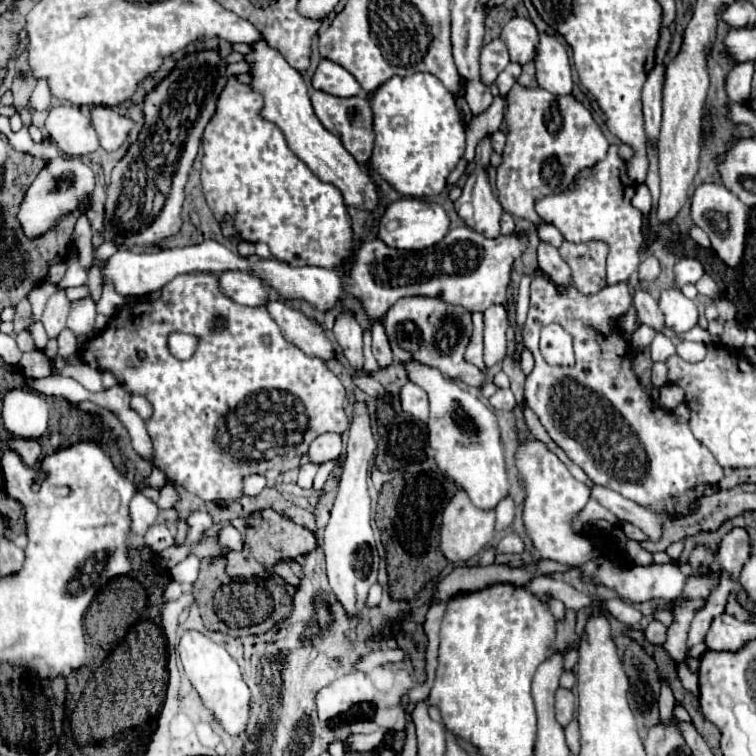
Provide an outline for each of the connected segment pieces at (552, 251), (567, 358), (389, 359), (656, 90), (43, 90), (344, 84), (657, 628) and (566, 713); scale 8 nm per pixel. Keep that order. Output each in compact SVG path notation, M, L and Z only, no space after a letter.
M541 241L537 247L537 259L539 259L539 267L545 273L549 273L555 283L567 283L571 279L571 271L567 269L567 263L559 257L559 251L553 245Z
M547 325L541 329L541 355L549 365L573 365L571 335L561 325Z
M381 317L371 319L371 333L373 333L373 355L375 355L375 359L379 361L381 367L391 365L393 363L393 355L391 355L391 347L389 347Z
M655 65L647 81L643 85L643 115L645 115L645 133L649 143L657 143L659 127L661 127L661 99L663 99L663 81L665 81L665 65Z
M37 81L37 87L29 99L29 107L35 111L45 111L49 103L51 103L51 93L47 89L47 81Z
M329 59L319 61L311 83L315 89L325 91L335 97L353 97L361 93L361 87L353 79L353 75Z
M649 623L647 625L647 629L645 629L645 637L647 637L647 641L649 643L653 643L653 645L661 645L663 643L663 637L665 637L665 631L667 631L667 627L663 625L663 623Z
M557 689L555 693L555 713L557 713L557 721L565 727L575 713L575 703L573 703L573 693L569 689Z

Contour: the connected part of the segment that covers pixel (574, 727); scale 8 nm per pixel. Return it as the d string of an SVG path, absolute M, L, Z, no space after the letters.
M573 719L567 727L565 727L565 735L567 735L567 745L571 749L571 753L579 753L579 721Z

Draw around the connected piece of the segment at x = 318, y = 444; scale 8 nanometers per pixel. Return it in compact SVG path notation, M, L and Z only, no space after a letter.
M325 433L325 435L319 435L311 447L309 447L309 461L311 463L317 463L317 465L323 465L335 457L339 457L341 453L341 435L337 433Z

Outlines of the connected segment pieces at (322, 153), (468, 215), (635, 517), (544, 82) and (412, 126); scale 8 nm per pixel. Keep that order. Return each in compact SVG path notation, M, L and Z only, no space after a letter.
M261 37L255 43L251 43L251 51L245 55L245 63L249 65L251 89L255 93L261 93L263 97L263 109L259 111L261 117L265 121L275 123L281 129L291 151L313 171L315 177L335 185L341 191L343 201L347 205L361 207L367 211L377 207L377 201L379 201L377 185L373 183L369 173L359 163L355 163L355 159L345 151L345 147L341 145L341 139L329 133L319 123L317 115L313 113L303 77L285 61L285 57L277 49L269 47L269 43Z
M483 137L475 149L475 161L467 181L463 185L461 197L455 201L455 211L467 223L467 227L483 233L485 237L499 235L499 217L503 213L487 175L489 159L493 155L491 137Z
M589 485L591 491L591 499L599 501L605 509L609 509L613 515L617 515L619 519L627 519L629 523L637 525L651 541L657 541L661 537L661 521L657 519L655 513L647 511L645 507L625 499L623 495L615 493L613 489L607 489L603 485Z
M539 31L539 43L535 49L535 67L537 67L537 83L555 93L569 95L573 89L569 57L563 43L555 35L547 35Z
M415 73L409 77L391 77L371 95L375 113L375 147L371 167L401 195L407 197L437 197L447 187L447 177L465 153L465 131L455 109L455 97L447 93L443 83L431 73Z

